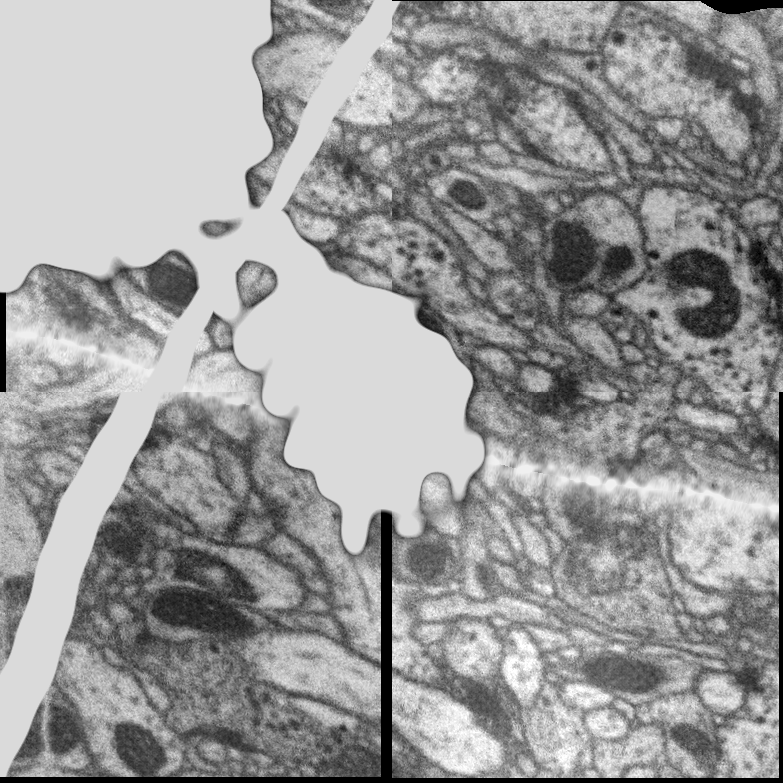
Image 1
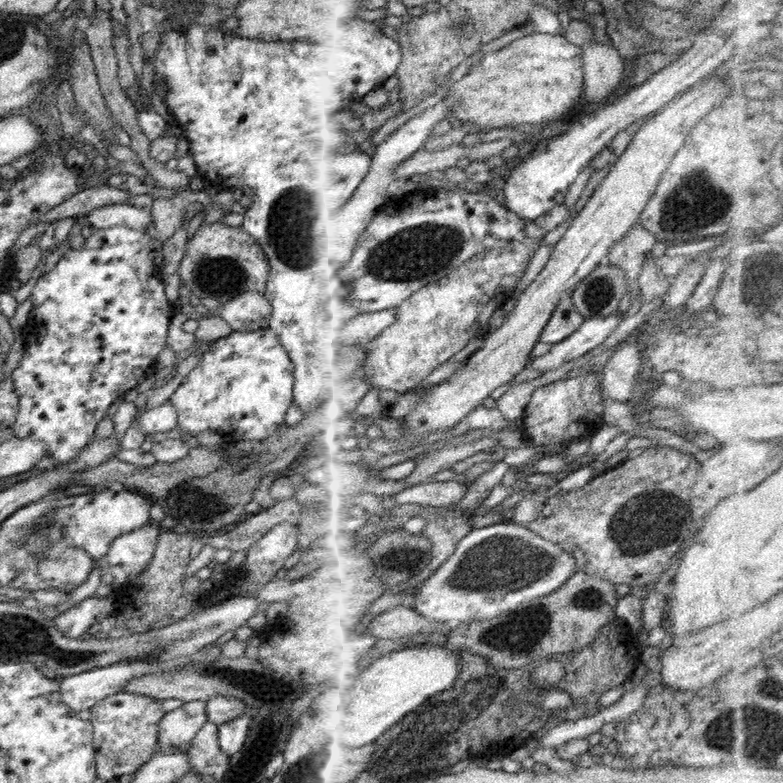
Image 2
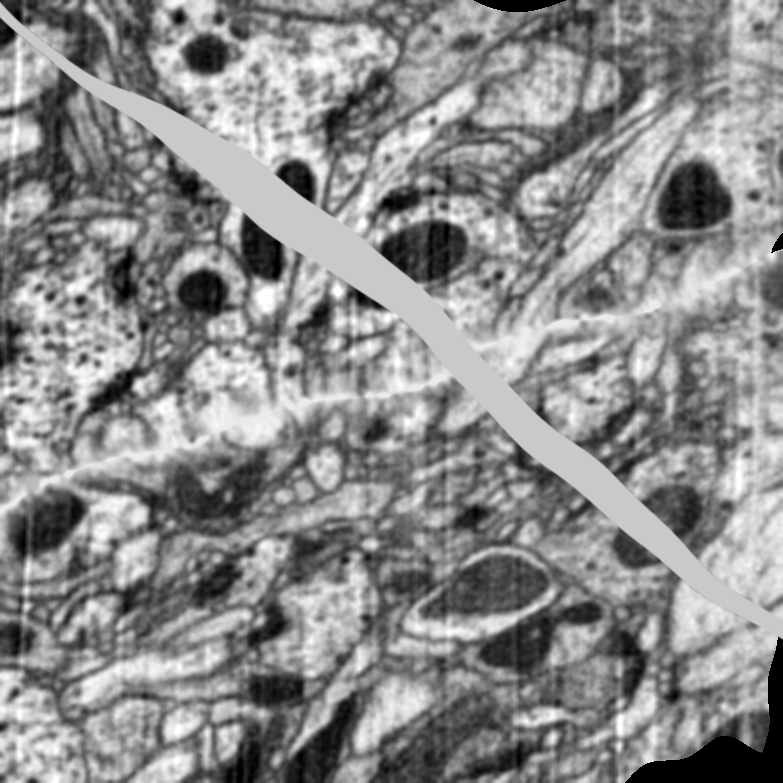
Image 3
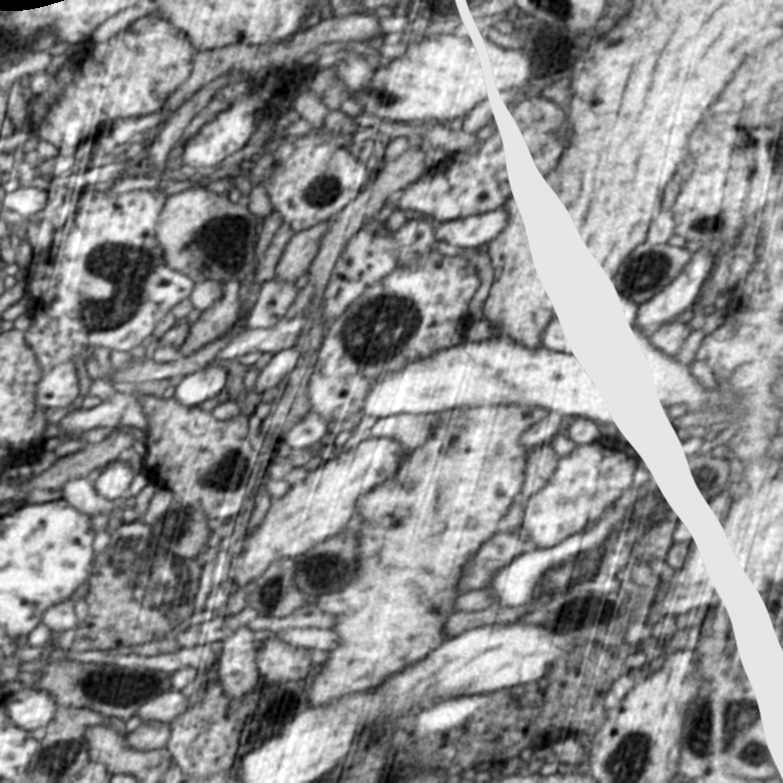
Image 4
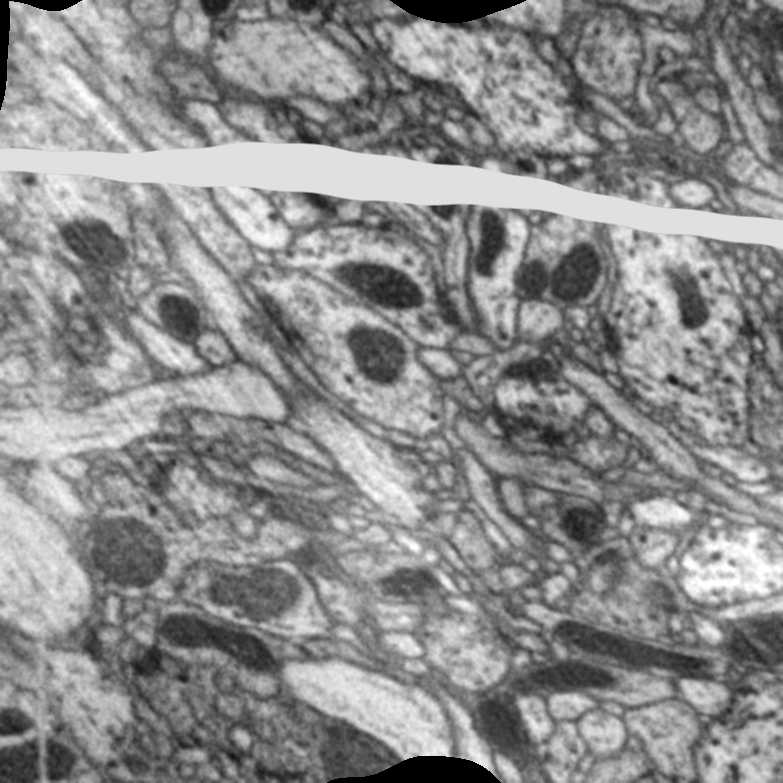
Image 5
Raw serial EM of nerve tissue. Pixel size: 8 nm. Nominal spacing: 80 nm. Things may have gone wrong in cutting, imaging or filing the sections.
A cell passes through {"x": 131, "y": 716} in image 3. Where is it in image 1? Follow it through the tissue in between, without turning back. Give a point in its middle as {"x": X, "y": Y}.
{"x": 690, "y": 746}

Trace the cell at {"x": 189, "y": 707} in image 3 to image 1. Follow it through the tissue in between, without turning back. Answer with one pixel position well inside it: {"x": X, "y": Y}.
{"x": 606, "y": 724}

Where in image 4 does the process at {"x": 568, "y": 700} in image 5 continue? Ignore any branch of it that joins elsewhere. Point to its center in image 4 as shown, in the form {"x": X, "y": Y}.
{"x": 165, "y": 708}

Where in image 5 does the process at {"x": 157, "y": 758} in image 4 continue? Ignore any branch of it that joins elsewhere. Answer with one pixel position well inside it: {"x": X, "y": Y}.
{"x": 607, "y": 777}

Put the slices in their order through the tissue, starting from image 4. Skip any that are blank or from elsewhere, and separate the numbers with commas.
4, 1, 5, 2, 3

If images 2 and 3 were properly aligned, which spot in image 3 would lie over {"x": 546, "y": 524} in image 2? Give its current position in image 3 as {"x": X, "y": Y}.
{"x": 546, "y": 543}

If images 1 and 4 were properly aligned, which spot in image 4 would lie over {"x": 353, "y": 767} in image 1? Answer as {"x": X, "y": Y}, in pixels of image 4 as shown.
{"x": 423, "y": 769}

